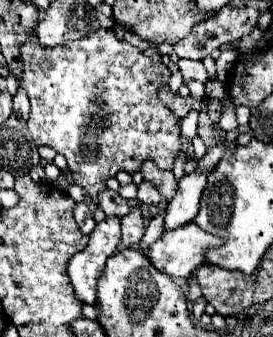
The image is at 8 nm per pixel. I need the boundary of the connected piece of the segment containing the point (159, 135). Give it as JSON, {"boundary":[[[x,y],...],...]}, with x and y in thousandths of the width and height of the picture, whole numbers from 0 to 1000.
{"boundary":[[[366,83],[311,113],[253,122],[234,134],[165,142],[143,131],[128,95],[99,95],[99,125],[77,131],[84,214],[62,231],[99,267],[114,303],[106,398],[136,433],[179,433],[245,469],[245,493],[267,516],[267,540],[319,564],[355,599],[355,576],[385,558],[385,540],[429,510],[509,510],[524,475],[568,475],[597,504],[626,504],[656,457],[656,356],[582,297],[590,255],[619,249],[626,214],[590,184],[590,160],[568,142],[509,148],[458,119],[436,119],[410,86]]]}

